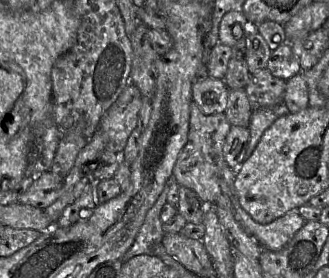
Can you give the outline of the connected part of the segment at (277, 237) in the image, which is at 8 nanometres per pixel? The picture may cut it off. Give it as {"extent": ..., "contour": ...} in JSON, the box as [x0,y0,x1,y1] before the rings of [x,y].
{"extent":[231,190,306,250],"contour":[[[231,190],[231,202],[238,222],[263,249],[281,250],[306,222],[298,210],[291,210],[268,224],[260,224],[241,207],[233,190]]]}

